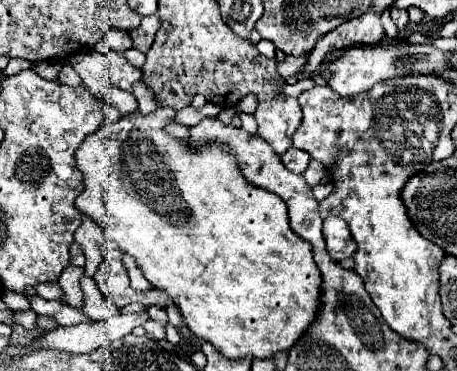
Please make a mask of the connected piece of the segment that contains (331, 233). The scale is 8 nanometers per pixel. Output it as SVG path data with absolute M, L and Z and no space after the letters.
M335 216L327 218L323 222L323 236L325 236L325 242L327 242L329 256L337 262L341 262L345 258L351 258L357 250L355 240L351 238L349 228L341 218L335 218Z

